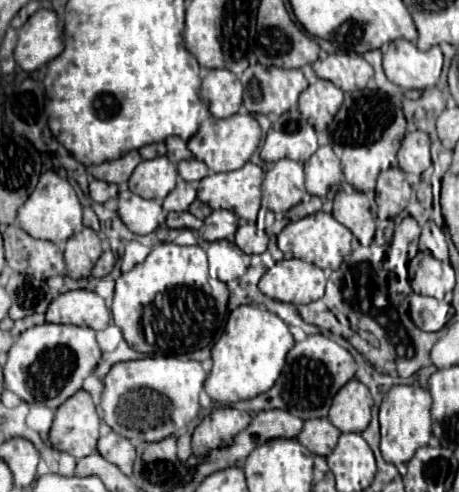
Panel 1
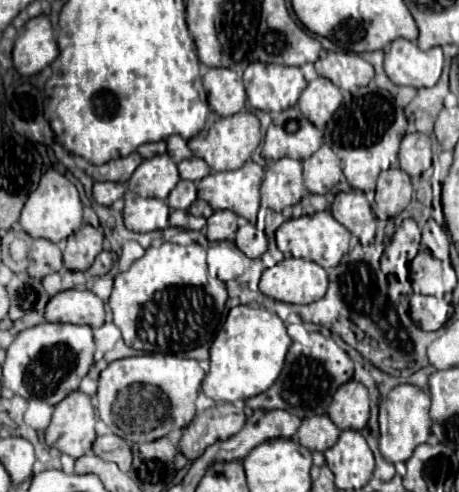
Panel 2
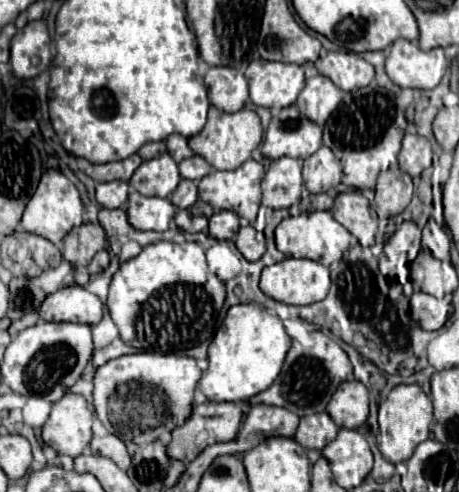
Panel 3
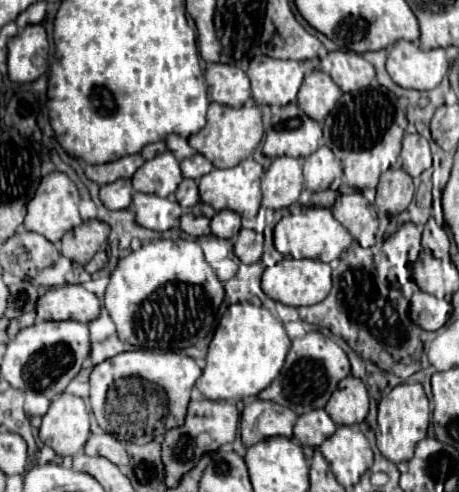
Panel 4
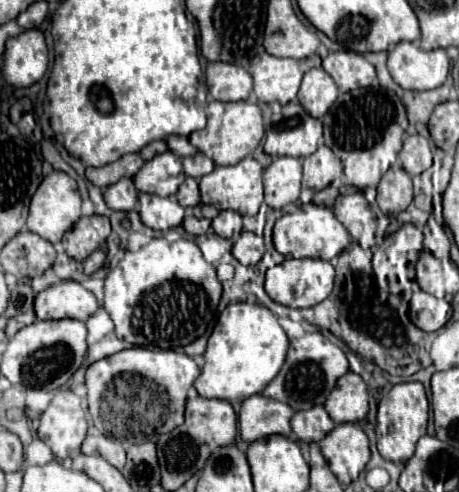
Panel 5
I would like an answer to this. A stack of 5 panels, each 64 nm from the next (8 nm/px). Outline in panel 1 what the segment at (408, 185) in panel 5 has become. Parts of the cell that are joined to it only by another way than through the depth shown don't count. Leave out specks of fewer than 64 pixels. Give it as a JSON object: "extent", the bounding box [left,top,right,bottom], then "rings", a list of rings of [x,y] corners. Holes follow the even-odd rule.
{"extent":[376,168,410,218],"rings":[[[390,168],[380,172],[376,186],[376,204],[378,218],[394,218],[398,216],[410,200],[410,184],[406,182],[406,174],[400,168]]]}

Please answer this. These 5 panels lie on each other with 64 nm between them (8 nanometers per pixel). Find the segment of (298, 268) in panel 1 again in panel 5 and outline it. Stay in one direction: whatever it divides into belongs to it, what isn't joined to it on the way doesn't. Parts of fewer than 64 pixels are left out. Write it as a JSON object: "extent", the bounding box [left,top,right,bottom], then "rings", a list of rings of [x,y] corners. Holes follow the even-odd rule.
{"extent":[266,258,334,308],"rings":[[[286,258],[282,264],[276,264],[274,268],[266,270],[266,294],[284,306],[290,308],[308,308],[308,306],[316,306],[322,300],[328,298],[328,294],[332,292],[334,286],[334,268],[330,262],[326,260],[318,260],[318,258]]]}

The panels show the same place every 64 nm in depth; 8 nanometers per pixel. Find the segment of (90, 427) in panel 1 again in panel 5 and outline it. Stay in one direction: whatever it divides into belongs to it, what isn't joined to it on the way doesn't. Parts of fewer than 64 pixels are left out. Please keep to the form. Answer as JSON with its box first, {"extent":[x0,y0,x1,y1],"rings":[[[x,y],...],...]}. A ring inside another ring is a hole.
{"extent":[38,390,88,458],"rings":[[[60,390],[40,418],[38,438],[48,444],[54,456],[68,458],[80,450],[86,430],[88,422],[82,400],[68,390]]]}

